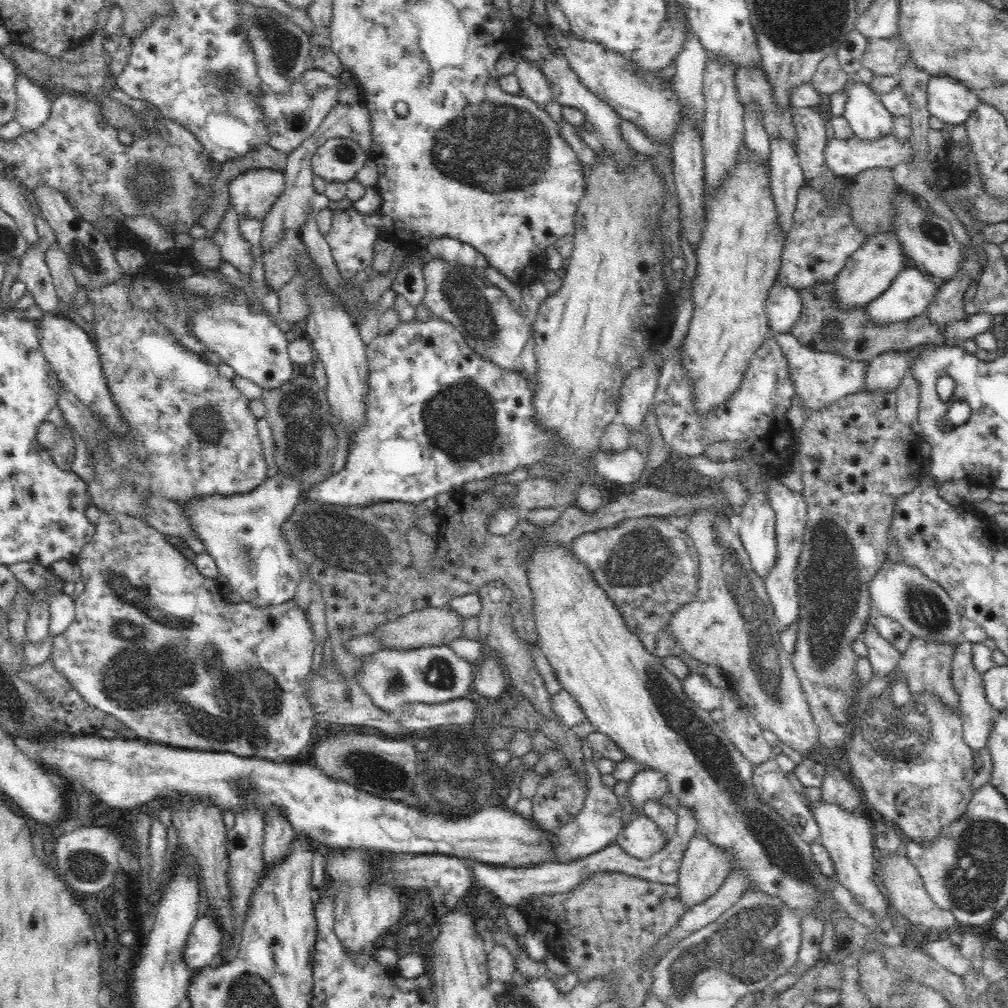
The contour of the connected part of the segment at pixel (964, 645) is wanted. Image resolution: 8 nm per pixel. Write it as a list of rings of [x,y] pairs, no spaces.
[[[964,636],[957,638],[959,641],[958,650],[956,650],[955,664],[953,668],[953,681],[956,685],[956,691],[960,695],[958,707],[961,712],[962,724],[964,729],[964,740],[969,747],[974,750],[976,756],[980,756],[984,750],[988,750],[990,738],[994,734],[996,728],[996,712],[993,706],[988,702],[983,687],[983,677],[977,673],[977,670],[972,666],[971,648],[973,643],[966,640]]]

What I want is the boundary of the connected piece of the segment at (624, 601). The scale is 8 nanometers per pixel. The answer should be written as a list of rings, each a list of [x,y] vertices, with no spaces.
[[[647,514],[627,516],[611,526],[585,532],[572,543],[580,559],[588,564],[600,585],[616,601],[616,605],[624,614],[624,619],[640,635],[644,645],[661,658],[672,655],[684,656],[691,674],[702,674],[705,677],[709,664],[688,653],[684,644],[680,643],[675,628],[672,627],[672,620],[677,617],[678,612],[688,604],[694,603],[698,596],[699,554],[690,533],[685,528],[672,524],[666,517]]]

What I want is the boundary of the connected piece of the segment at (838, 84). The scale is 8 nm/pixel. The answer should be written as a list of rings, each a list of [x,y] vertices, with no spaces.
[[[828,55],[818,64],[810,83],[818,94],[831,97],[847,88],[850,77],[840,67],[836,55]]]

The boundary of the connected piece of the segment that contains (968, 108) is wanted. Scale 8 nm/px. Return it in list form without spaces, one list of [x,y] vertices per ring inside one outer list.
[[[931,76],[931,83],[928,84],[928,108],[932,116],[936,116],[947,128],[954,128],[966,125],[968,118],[976,112],[981,102],[975,97],[972,91],[964,88],[955,80],[950,80],[945,76],[934,78]]]

